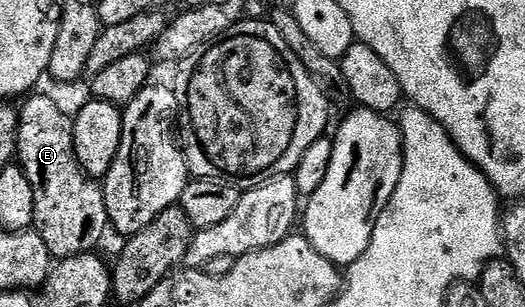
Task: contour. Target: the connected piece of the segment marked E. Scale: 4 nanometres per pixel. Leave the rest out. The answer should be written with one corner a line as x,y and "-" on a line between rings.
33,97
20,106
17,155
22,171
31,179
37,204
37,234
54,259
94,252
110,228
105,190
81,169
73,146
73,122
49,97

